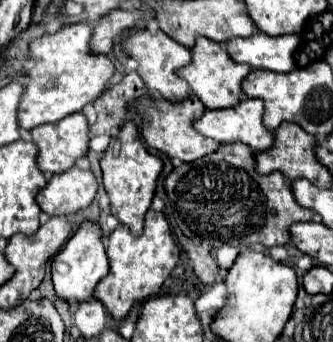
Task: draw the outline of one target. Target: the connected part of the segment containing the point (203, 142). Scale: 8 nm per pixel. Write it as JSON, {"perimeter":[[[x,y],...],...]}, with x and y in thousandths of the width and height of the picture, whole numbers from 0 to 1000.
{"perimeter":[[[583,278],[541,295],[541,301],[517,301],[517,295],[498,295],[498,289],[456,289],[456,284],[450,284],[450,295],[456,295],[456,336],[426,365],[426,401],[444,418],[444,430],[474,436],[480,447],[492,447],[505,459],[529,459],[541,471],[601,465],[601,459],[625,453],[625,447],[637,447],[637,442],[649,442],[661,430],[661,418],[601,395],[577,371],[577,354],[589,354],[613,325],[613,307]]]}

